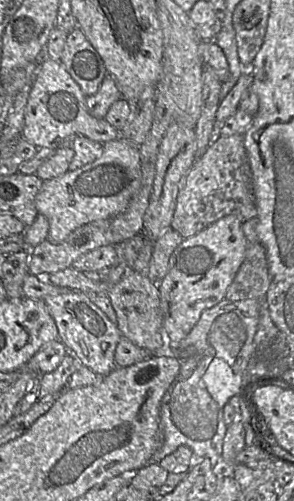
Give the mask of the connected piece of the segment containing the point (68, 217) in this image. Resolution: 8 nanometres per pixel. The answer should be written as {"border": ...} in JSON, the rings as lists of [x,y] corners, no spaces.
{"border":[[[122,137],[103,144],[102,154],[95,161],[43,181],[35,197],[35,206],[49,223],[46,240],[59,244],[84,224],[117,216],[127,207],[139,189],[140,182],[139,146]]]}

